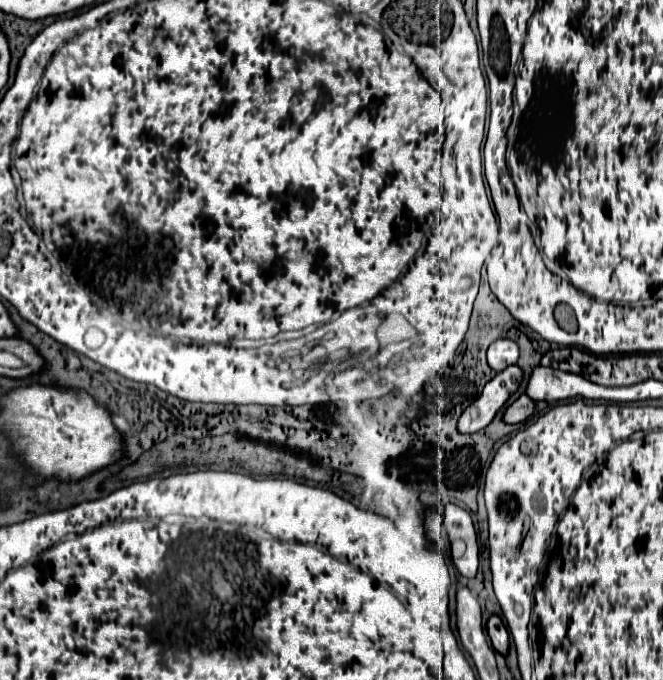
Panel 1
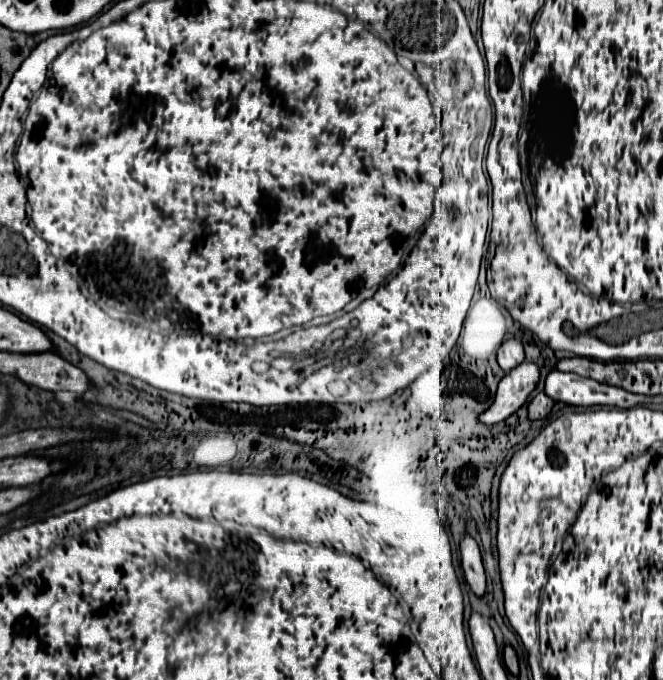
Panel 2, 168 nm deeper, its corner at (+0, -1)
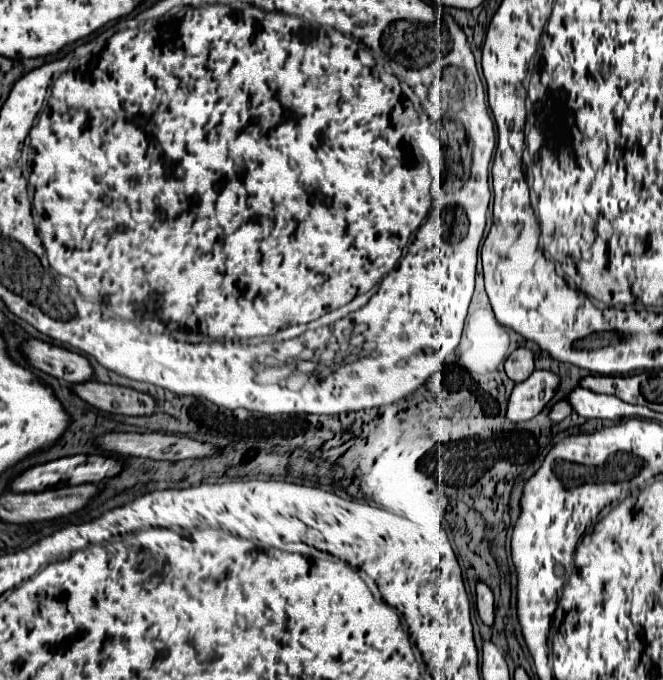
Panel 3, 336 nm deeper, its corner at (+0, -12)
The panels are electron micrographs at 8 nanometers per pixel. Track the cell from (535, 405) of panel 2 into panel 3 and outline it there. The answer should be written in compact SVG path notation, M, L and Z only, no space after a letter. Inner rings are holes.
M557 402L557 404L553 404L551 406L551 410L549 410L549 420L551 422L561 422L563 418L567 418L571 414L571 406L569 406L569 402Z

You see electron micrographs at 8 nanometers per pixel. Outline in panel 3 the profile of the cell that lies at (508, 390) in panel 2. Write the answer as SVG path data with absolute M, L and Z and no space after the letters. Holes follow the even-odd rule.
M535 370L525 382L515 384L507 404L507 420L523 422L537 416L553 398L557 384L559 376L547 370Z

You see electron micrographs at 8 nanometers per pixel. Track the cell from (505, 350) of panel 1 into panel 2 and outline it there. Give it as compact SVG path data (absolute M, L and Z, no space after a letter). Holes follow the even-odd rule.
M509 339L499 347L497 353L497 361L501 365L503 371L511 371L517 365L521 365L525 361L525 351L523 351L523 343L519 339Z

